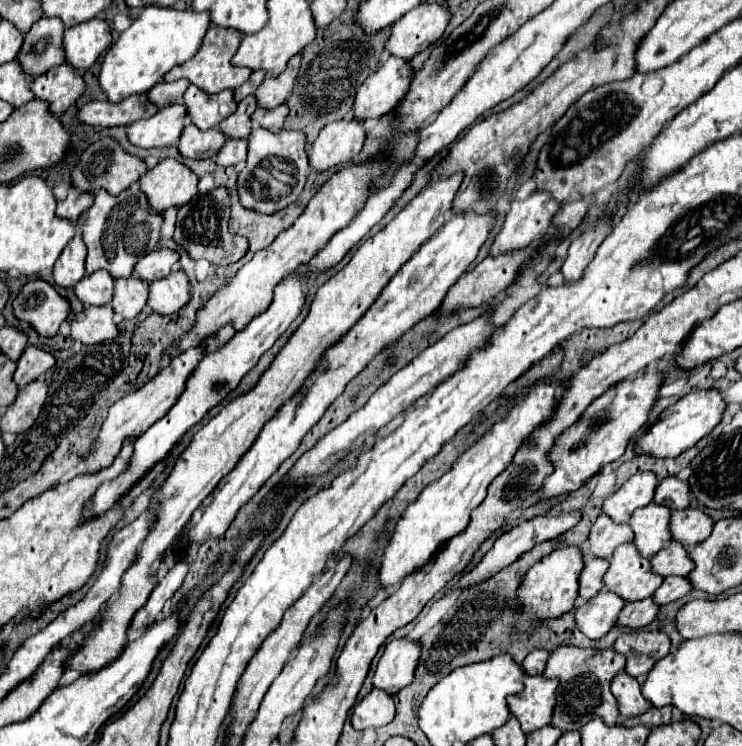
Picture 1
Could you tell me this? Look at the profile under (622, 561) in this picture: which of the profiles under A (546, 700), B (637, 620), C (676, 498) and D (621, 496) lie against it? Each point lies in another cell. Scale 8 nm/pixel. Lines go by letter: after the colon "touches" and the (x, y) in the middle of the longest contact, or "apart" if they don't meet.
A: apart
B: touches (639, 600)
C: apart
D: apart

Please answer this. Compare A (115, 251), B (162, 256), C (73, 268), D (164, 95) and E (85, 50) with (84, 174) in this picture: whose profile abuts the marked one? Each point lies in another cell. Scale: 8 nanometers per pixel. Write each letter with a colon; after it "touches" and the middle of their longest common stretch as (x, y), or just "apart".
A: touches (118, 193)
B: apart
C: apart
D: apart
E: apart

